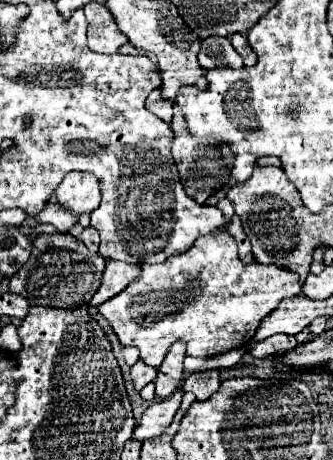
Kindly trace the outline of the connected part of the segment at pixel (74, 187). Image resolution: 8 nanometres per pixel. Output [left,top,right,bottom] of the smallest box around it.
[55,172,101,214]

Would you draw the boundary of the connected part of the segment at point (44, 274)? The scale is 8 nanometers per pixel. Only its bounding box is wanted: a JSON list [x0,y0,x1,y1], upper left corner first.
[9,234,105,308]

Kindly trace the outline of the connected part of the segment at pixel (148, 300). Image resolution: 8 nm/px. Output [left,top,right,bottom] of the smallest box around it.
[99,228,301,368]

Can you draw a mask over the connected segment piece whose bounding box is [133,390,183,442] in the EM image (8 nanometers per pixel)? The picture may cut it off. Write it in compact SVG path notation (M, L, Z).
M177 390L171 398L163 400L163 402L155 402L151 404L145 412L143 412L143 418L139 422L139 426L135 428L133 432L133 440L139 440L139 442L145 442L145 440L151 440L151 438L157 438L173 420L175 412L177 412L177 406L181 404L181 396L183 396L183 390Z

